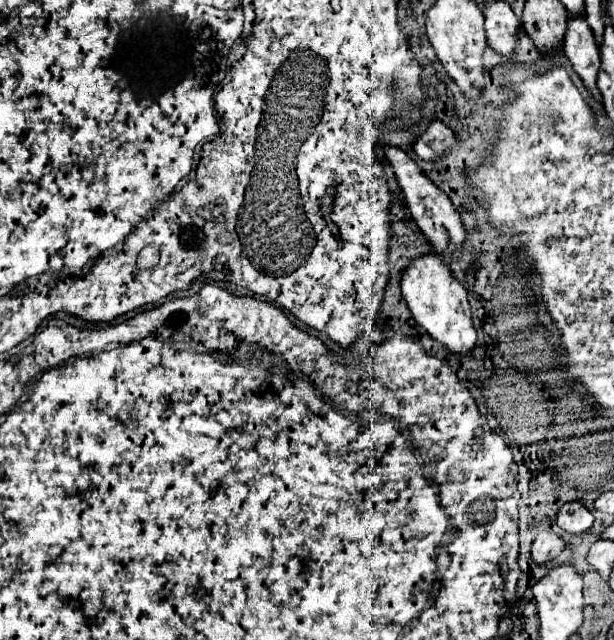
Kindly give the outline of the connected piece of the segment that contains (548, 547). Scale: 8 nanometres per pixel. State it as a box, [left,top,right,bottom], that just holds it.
[532,531,564,563]

